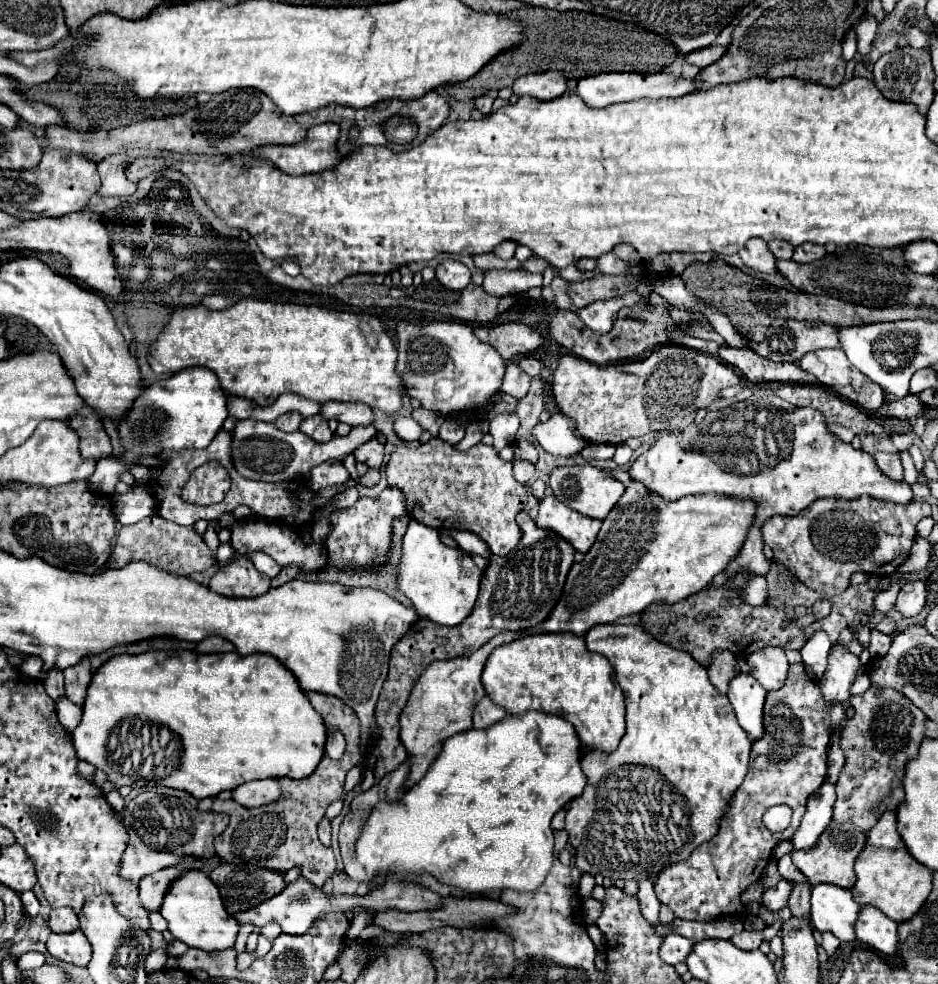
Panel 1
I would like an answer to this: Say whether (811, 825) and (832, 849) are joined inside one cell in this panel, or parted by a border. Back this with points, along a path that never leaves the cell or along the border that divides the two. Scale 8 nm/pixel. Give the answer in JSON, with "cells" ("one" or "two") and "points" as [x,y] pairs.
{"cells":"two","points":[[794,850],[811,848],[818,842],[822,832],[827,830],[827,827],[832,826]]}

